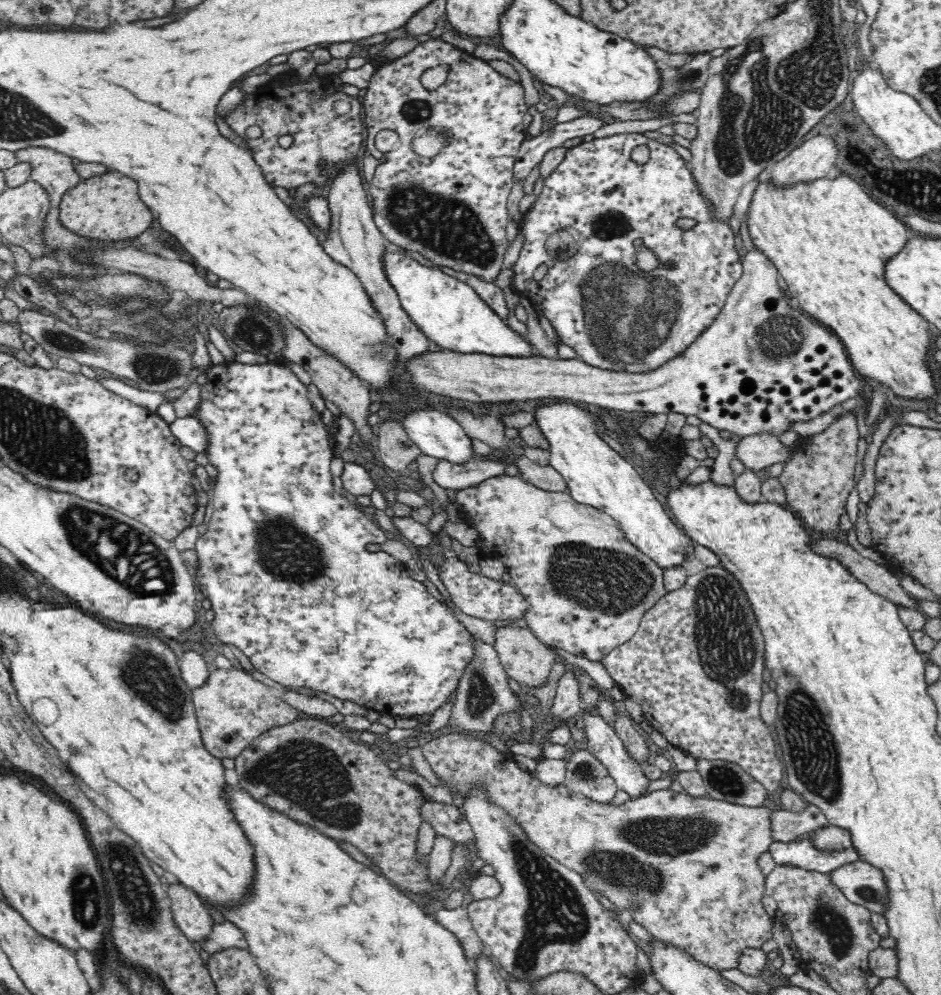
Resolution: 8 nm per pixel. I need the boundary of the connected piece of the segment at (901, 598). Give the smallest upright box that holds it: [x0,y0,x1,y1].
[811,539,918,610]

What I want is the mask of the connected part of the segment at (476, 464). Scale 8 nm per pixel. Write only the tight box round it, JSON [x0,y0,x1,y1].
[432,459,508,493]

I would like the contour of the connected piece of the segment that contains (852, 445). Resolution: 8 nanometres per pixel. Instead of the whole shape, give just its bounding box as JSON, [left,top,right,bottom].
[778,411,860,534]

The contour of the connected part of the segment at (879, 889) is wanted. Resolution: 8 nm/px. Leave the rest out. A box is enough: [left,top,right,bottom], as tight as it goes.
[826,860,888,912]

